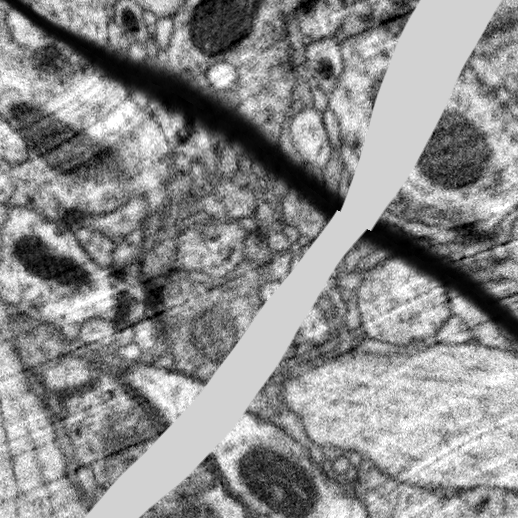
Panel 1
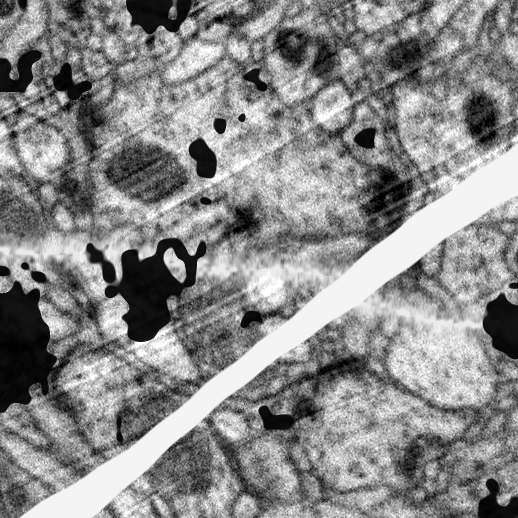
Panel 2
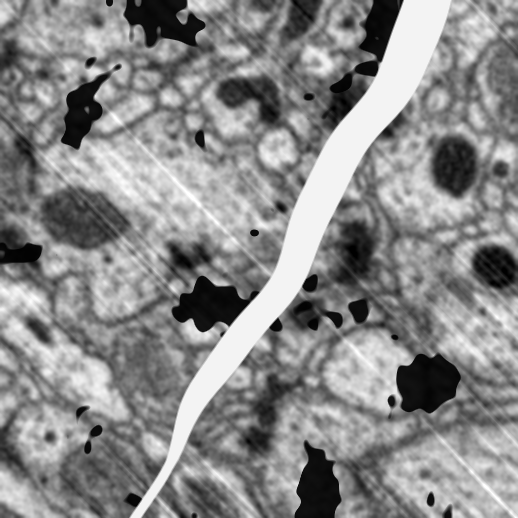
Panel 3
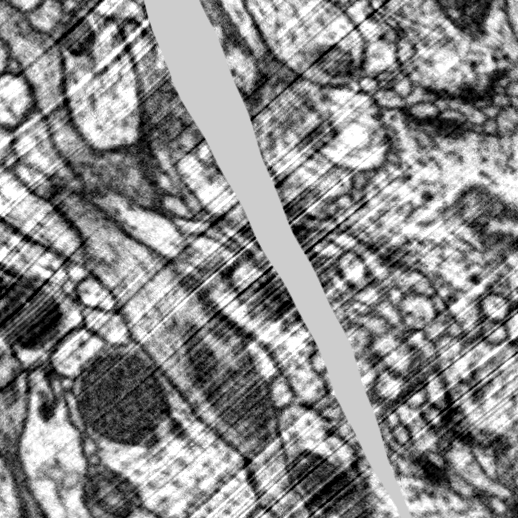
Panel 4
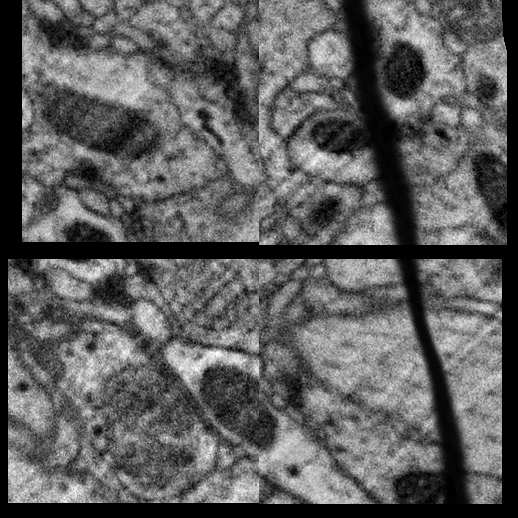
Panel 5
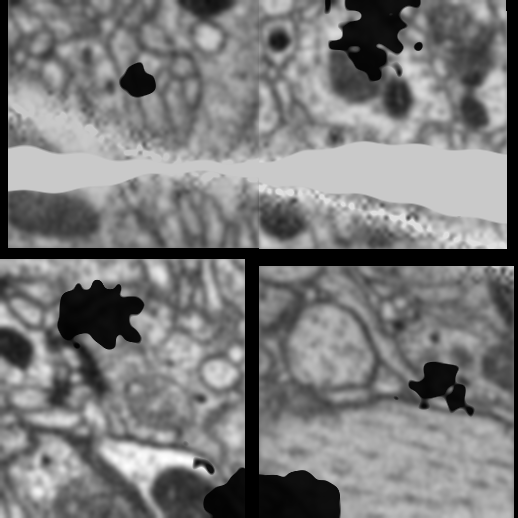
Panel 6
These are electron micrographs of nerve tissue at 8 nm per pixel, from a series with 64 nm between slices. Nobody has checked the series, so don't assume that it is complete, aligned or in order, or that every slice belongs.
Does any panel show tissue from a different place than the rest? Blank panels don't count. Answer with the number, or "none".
4

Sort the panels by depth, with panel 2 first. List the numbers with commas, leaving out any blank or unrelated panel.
2, 3, 5, 6, 1

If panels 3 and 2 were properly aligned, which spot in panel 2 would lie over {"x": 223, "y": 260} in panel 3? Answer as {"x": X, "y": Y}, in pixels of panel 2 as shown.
{"x": 277, "y": 223}

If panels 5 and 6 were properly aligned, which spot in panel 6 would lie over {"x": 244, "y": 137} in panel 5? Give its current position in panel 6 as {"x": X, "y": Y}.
{"x": 188, "y": 216}

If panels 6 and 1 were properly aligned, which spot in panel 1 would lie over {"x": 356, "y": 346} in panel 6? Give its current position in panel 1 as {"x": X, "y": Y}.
{"x": 433, "y": 303}

